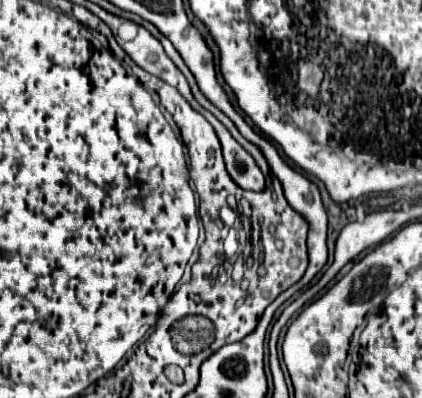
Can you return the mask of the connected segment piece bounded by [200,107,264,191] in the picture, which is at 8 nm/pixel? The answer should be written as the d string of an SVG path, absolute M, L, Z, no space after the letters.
M204 107L200 109L200 113L210 121L210 125L214 127L214 131L222 143L222 155L224 155L226 171L232 177L232 181L242 189L262 191L264 189L264 175L258 169L258 165L254 163L254 159L232 139L228 129L212 113L208 113Z

